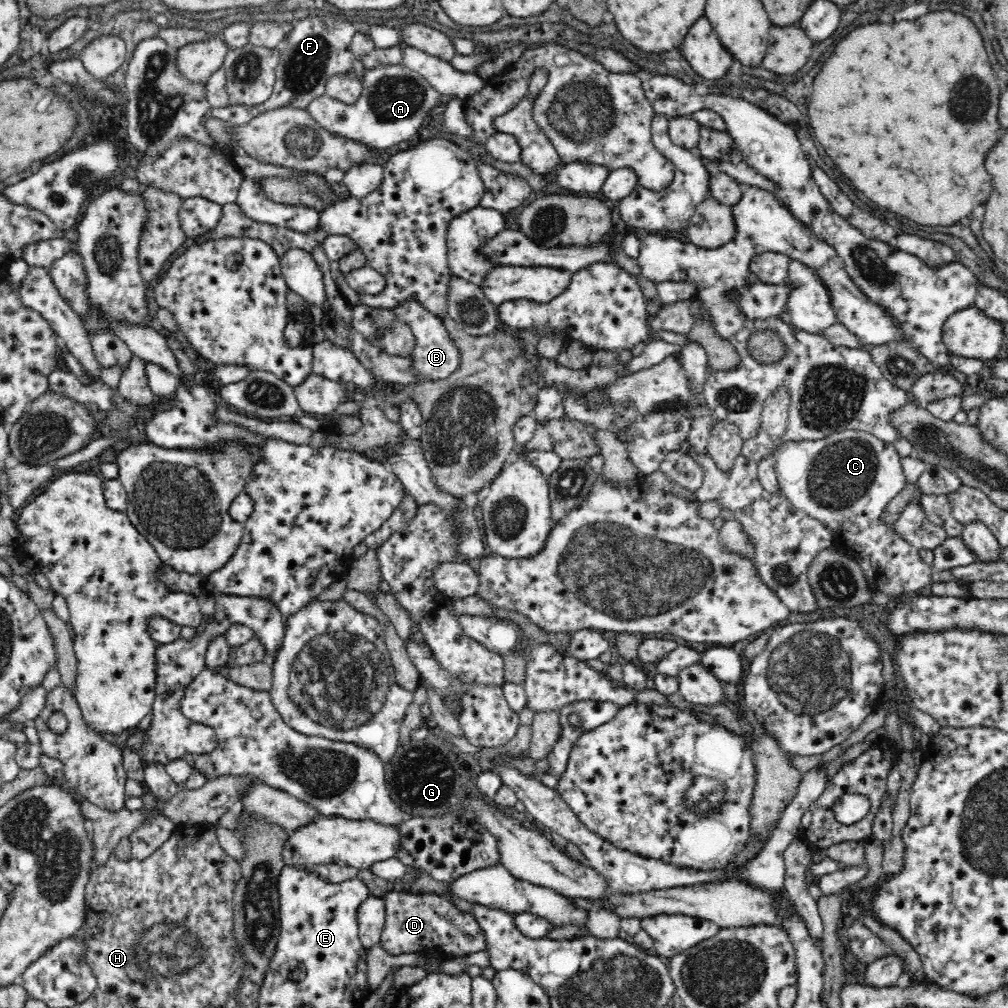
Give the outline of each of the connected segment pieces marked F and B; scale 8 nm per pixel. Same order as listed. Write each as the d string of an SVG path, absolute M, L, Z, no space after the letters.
M330 16L297 18L291 24L291 31L280 47L282 57L280 57L280 66L276 70L277 80L270 99L266 100L264 104L213 108L209 115L237 127L248 126L264 111L271 111L280 107L294 107L304 110L310 105L310 102L325 95L325 87L331 77L352 71L352 60L355 60L355 57L350 52L349 46L356 33L356 27L352 26L350 22L342 22L330 18Z
M409 304L396 307L393 313L407 325L410 325L414 337L416 337L416 347L411 354L411 361L417 374L422 378L429 378L430 381L448 378L461 365L460 349L450 337L444 323L436 314L426 310L421 304Z

